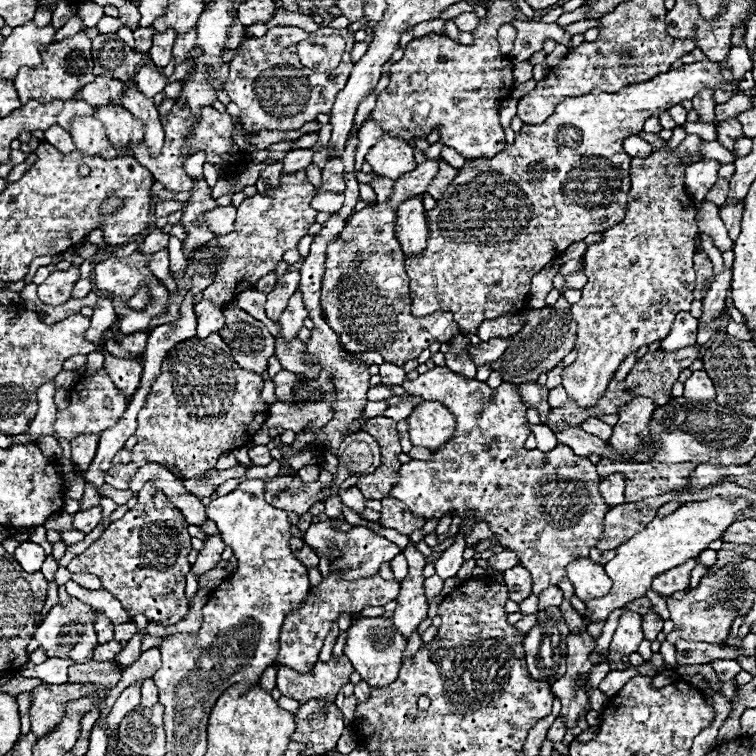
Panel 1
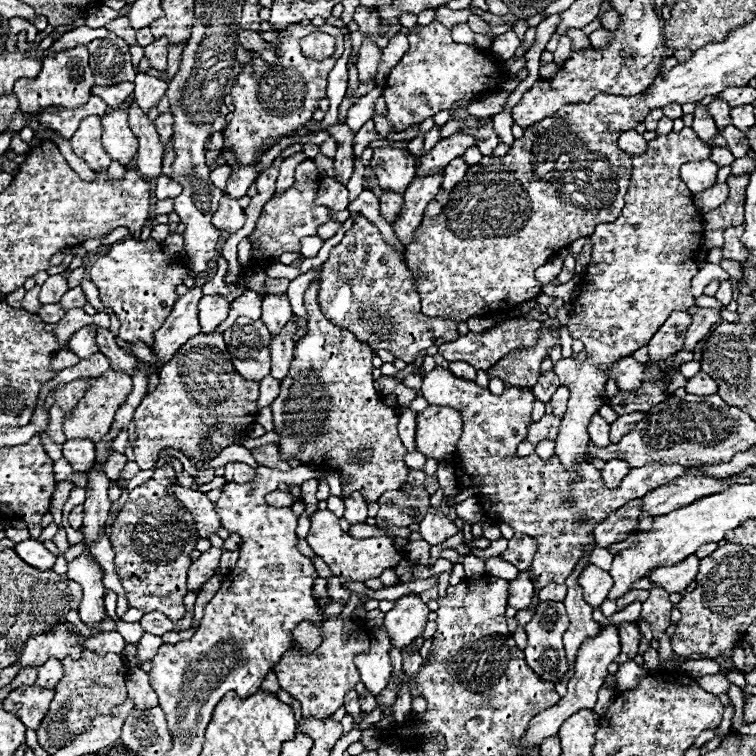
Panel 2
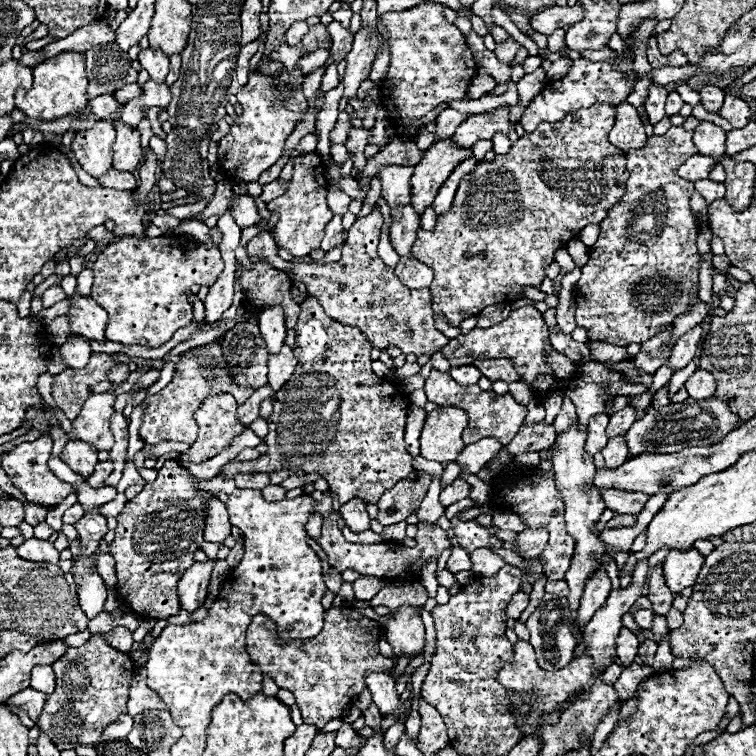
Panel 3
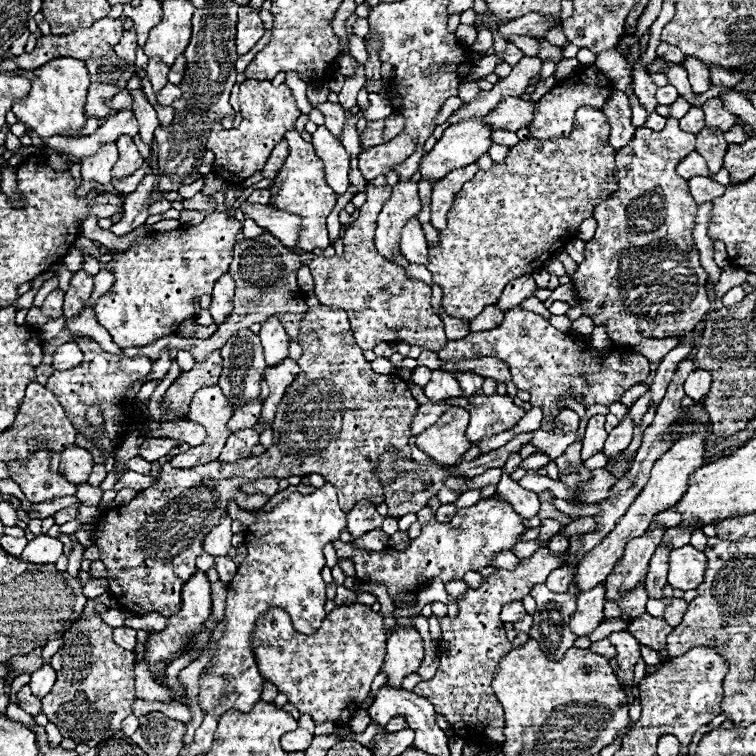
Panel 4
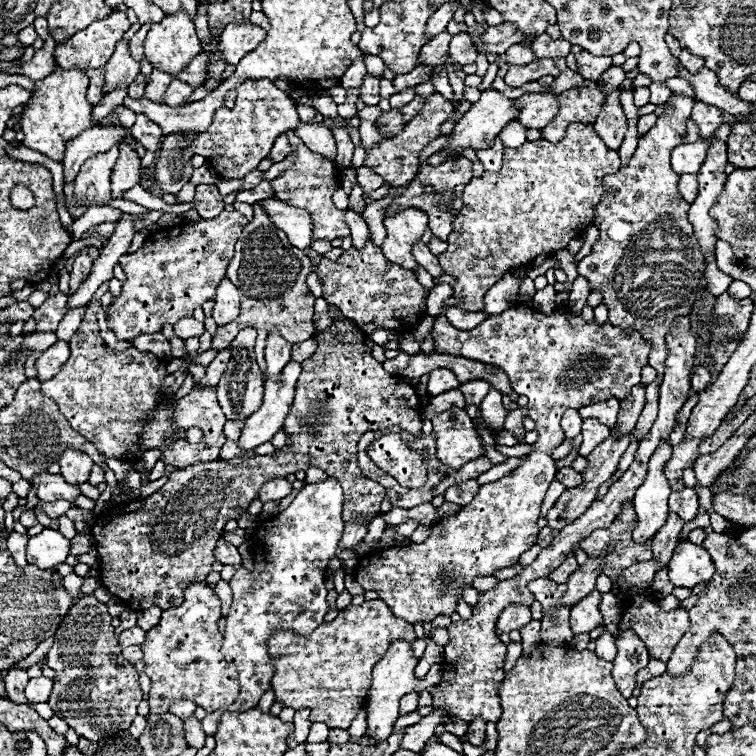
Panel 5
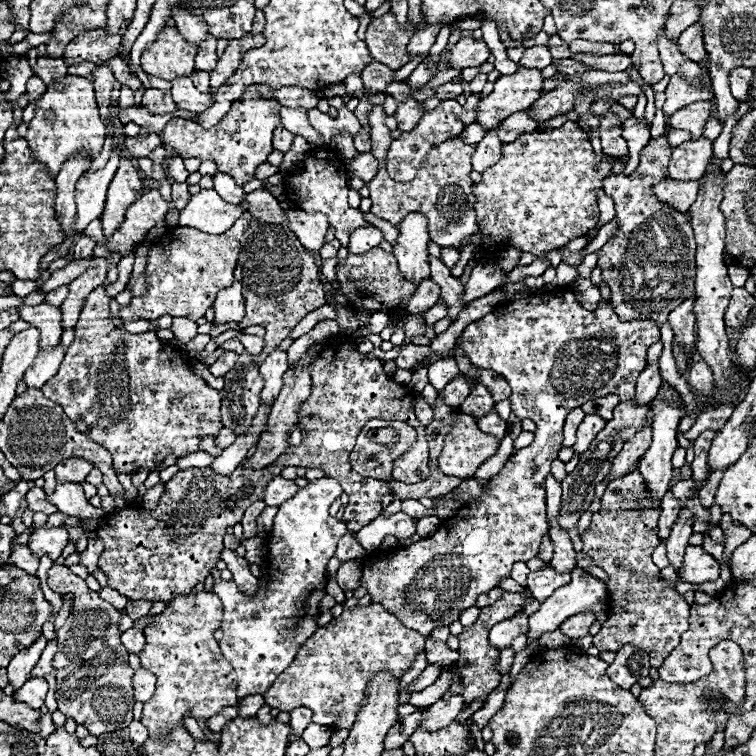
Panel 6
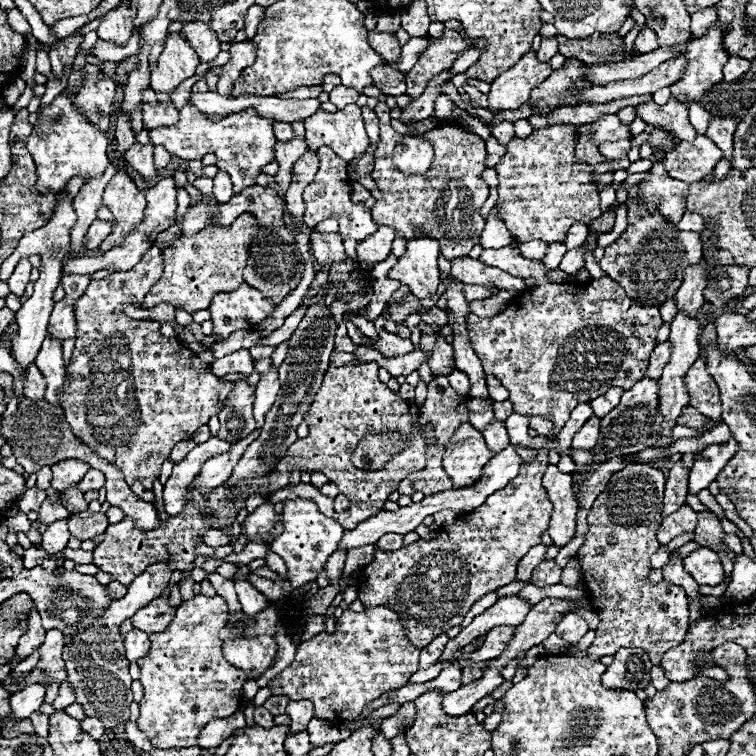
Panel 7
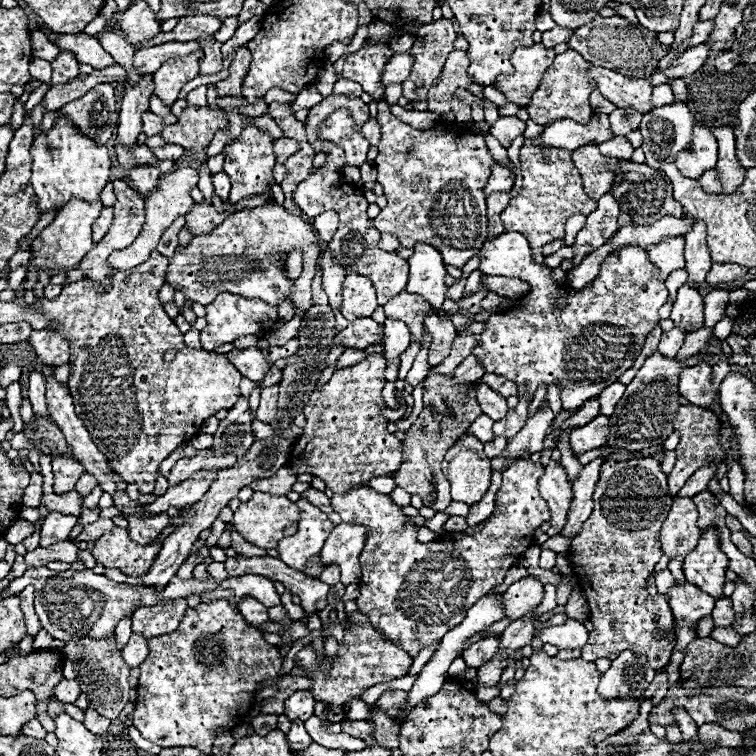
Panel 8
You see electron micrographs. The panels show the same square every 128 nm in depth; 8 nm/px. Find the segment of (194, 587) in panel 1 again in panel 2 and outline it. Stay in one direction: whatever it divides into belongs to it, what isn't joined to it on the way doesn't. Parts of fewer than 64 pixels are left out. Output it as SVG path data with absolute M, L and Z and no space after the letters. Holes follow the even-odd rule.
M154 611L145 614L140 620L140 625L145 632L157 636L168 631L184 631L191 627L193 621L193 611L187 611L184 617L178 622L172 622L162 612Z

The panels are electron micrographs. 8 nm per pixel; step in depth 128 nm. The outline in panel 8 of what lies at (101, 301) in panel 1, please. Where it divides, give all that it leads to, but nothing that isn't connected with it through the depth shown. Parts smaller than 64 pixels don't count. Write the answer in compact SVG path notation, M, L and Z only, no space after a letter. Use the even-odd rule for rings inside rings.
M38 370L30 372L30 388L28 388L28 400L38 416L48 416L48 406L46 406L46 382Z

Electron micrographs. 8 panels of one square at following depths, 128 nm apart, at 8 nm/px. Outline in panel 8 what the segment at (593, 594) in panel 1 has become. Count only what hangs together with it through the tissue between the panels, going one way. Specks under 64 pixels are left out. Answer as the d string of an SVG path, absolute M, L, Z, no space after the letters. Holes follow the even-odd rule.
M568 618L560 626L548 626L548 628L540 630L538 638L542 642L550 642L550 644L558 646L560 650L574 650L574 648L582 648L586 644L588 630L584 628L582 622Z

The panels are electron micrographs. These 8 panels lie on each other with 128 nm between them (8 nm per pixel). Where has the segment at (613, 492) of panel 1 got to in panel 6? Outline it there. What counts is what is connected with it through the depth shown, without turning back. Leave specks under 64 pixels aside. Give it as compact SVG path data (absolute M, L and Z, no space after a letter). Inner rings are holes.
M646 366L646 370L638 376L636 382L636 402L638 404L650 404L656 398L656 392L660 388L660 370L658 366Z

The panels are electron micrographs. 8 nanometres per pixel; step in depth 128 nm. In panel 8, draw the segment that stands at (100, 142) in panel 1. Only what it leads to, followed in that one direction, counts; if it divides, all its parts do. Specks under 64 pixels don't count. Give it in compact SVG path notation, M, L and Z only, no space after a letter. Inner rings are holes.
M70 200L54 218L54 222L34 240L30 266L34 270L72 270L92 250L92 224L100 216L102 200Z

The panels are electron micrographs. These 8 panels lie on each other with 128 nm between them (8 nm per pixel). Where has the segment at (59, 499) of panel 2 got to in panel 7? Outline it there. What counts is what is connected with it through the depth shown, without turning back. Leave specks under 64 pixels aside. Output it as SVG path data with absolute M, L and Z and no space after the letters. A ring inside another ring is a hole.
M62 460L58 464L52 466L52 488L56 488L58 492L62 492L64 488L68 486L76 486L82 478L84 478L84 472L88 472L90 464L82 462L82 460Z

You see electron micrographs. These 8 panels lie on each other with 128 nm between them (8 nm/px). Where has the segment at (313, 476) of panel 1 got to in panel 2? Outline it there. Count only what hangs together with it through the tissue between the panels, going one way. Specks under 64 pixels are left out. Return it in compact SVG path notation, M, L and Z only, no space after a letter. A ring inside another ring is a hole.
M310 478L310 480L306 480L306 482L300 484L300 488L302 488L302 502L304 502L304 506L306 506L304 514L306 514L308 518L318 510L318 500L316 500L318 484L320 484L320 482L318 482L316 478Z

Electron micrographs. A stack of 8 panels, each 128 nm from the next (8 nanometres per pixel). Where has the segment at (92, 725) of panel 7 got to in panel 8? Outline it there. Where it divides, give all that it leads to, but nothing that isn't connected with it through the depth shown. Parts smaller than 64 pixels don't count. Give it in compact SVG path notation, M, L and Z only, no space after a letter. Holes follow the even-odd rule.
M88 708L86 716L84 716L84 726L86 726L90 732L94 732L94 734L102 734L102 730L104 730L104 732L108 730L110 720L104 718L104 716L100 716L96 710Z

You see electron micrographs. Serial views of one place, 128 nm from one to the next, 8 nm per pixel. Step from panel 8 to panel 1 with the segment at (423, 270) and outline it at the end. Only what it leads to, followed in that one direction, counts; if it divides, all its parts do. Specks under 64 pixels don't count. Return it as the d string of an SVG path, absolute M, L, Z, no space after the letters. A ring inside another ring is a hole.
M384 132L382 138L368 150L366 162L376 174L390 180L398 180L416 168L414 148L406 140L400 140L388 132Z

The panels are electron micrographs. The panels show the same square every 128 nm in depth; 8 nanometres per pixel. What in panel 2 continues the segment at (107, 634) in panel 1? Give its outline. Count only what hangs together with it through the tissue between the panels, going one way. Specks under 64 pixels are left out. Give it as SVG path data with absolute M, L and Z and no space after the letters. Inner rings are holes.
M86 550L76 560L68 562L68 570L64 572L66 580L74 580L82 586L82 602L80 602L80 620L88 628L98 628L106 618L104 608L104 584L98 562L90 560L90 550Z

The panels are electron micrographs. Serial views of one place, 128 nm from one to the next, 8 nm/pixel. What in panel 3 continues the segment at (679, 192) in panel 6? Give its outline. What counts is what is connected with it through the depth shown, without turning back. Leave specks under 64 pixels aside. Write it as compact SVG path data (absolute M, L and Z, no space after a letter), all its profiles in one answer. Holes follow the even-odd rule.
M698 180L698 182L694 182L694 188L700 192L700 196L706 200L706 204L712 204L726 196L724 184L714 182L714 180Z

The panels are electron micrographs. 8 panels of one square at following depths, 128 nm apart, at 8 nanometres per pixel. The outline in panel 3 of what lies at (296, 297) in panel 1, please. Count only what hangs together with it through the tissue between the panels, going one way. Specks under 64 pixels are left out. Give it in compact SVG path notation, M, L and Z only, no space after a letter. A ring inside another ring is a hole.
M286 344L282 346L282 350L278 354L268 356L268 370L270 370L268 382L274 392L278 392L288 382L288 378L294 374L296 364L298 364L298 360L294 358L292 350Z

